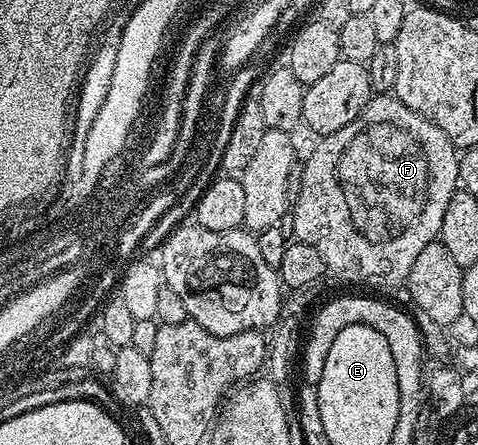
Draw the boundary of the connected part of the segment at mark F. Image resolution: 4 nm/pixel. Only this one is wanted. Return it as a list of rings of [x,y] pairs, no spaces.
[[[377,95],[365,105],[361,116],[347,123],[347,127],[339,127],[339,131],[326,133],[320,138],[321,141],[309,153],[309,158],[305,161],[305,170],[300,170],[299,184],[297,187],[297,199],[291,205],[291,219],[293,217],[292,236],[298,241],[307,243],[323,255],[323,263],[330,274],[342,277],[345,281],[358,281],[361,285],[370,285],[370,290],[393,289],[396,285],[404,286],[409,280],[409,272],[415,264],[415,259],[419,259],[419,251],[427,247],[427,243],[438,240],[443,227],[443,214],[447,212],[447,203],[451,203],[451,195],[459,188],[457,179],[457,159],[458,150],[449,142],[449,137],[435,127],[423,115],[411,111],[407,103],[403,103],[396,95]]]

